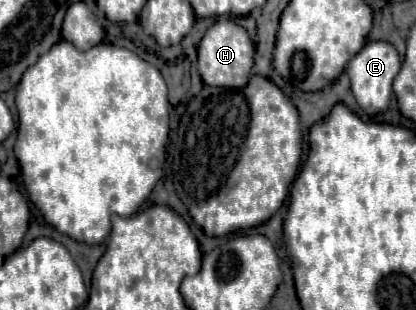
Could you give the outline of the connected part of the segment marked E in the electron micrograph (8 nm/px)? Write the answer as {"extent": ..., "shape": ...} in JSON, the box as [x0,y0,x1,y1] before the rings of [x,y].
{"extent":[346,41,400,115],"shape":[[[386,41],[366,43],[364,49],[352,57],[352,61],[346,67],[346,73],[352,83],[352,93],[366,115],[378,115],[388,109],[388,101],[392,95],[392,81],[396,79],[398,71],[400,71],[398,51],[394,49],[394,45]]]}

